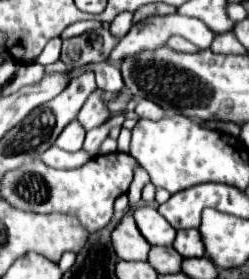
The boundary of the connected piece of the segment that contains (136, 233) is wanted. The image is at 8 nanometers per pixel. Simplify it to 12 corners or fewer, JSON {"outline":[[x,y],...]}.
{"outline":[[126,212],[110,234],[120,260],[146,260],[150,244]]}

